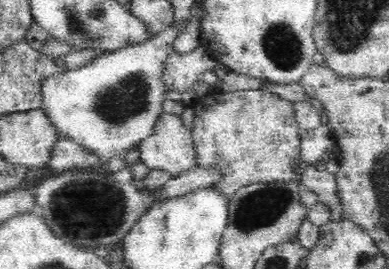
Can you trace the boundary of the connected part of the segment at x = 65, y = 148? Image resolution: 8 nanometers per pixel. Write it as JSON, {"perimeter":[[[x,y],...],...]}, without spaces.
{"perimeter":[[[59,133],[46,166],[50,166],[57,173],[62,173],[68,166],[96,166],[98,162],[99,156],[96,153],[86,150],[70,135]]]}

